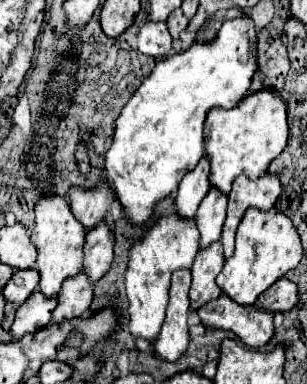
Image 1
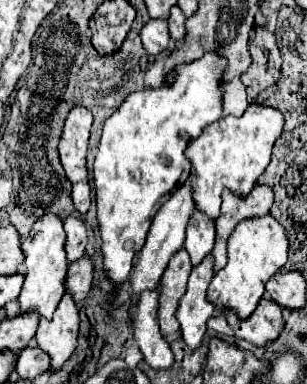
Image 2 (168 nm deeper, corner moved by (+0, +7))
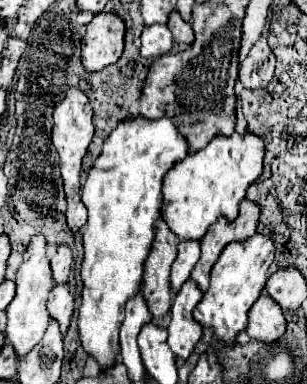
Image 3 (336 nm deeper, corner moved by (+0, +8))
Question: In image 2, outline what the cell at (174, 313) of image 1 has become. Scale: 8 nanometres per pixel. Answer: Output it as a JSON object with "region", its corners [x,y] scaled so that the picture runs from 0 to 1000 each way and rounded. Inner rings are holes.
{"region":[[[586,648],[560,674],[554,690],[541,695],[528,716],[528,763],[521,763],[521,805],[515,805],[515,831],[521,831],[521,862],[534,878],[567,872],[586,862],[573,810],[580,789],[606,763],[606,737],[625,706],[619,669],[599,648]]]}

